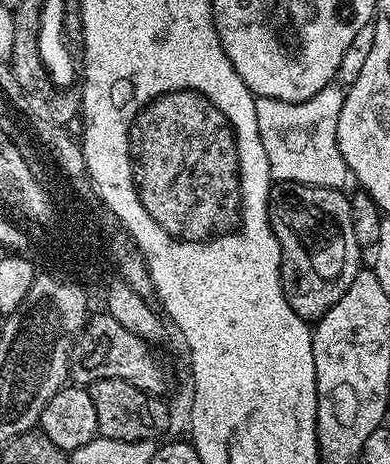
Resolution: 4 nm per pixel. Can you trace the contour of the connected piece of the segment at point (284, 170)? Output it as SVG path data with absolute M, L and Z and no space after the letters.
M330 84L321 90L314 90L302 102L283 102L279 96L261 96L255 104L255 120L259 128L259 136L263 140L263 152L267 152L267 164L270 175L278 183L311 184L332 190L344 191L348 182L354 181L347 160L343 160L343 152L339 152L337 143L337 125L339 112L343 108L345 90L340 85Z

